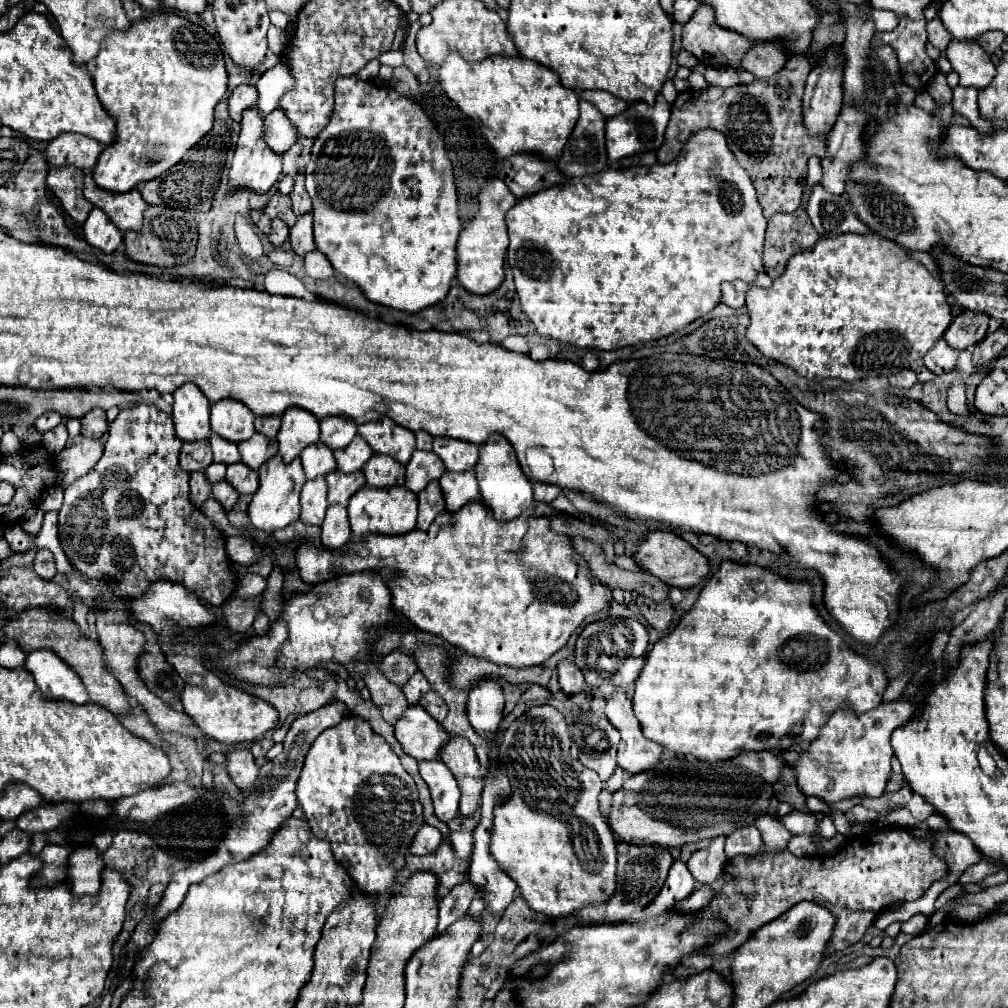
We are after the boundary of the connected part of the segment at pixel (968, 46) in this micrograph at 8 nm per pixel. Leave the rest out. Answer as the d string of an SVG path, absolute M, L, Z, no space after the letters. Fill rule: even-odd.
M954 39L946 49L946 57L952 69L960 75L962 87L986 87L996 75L996 67L990 55L972 39Z

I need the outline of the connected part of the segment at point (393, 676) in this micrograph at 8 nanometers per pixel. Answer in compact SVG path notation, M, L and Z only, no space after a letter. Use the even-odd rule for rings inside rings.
M392 651L390 655L386 655L386 659L382 659L380 669L384 671L384 675L392 683L402 687L418 667L416 667L416 663L414 663L414 659L410 655L406 655L402 651Z

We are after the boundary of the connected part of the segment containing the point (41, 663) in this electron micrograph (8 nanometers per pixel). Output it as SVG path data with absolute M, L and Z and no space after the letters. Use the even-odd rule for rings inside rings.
M36 649L26 657L26 669L34 675L40 691L52 699L66 699L74 705L88 703L82 679L50 649Z

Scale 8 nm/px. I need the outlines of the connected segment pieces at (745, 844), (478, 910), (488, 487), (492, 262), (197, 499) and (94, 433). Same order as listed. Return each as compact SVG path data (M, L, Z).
M754 825L740 827L726 839L726 855L732 859L736 855L752 855L762 849L760 831Z
M477 892L473 897L467 914L471 918L477 919L482 914L484 909L485 909L484 896L480 892Z
M490 435L480 445L480 457L478 457L474 471L476 471L478 485L480 485L482 503L492 511L496 521L512 521L524 515L526 511L530 511L530 507L534 505L532 481L522 473L516 453L512 445L508 443L508 439L504 439L504 435Z
M490 179L478 193L478 213L464 225L456 245L456 277L464 289L474 295L488 295L504 281L504 255L508 247L508 233L504 215L516 205L516 197L502 179Z
M194 471L190 473L190 499L196 507L202 507L202 503L210 497L212 485L208 483L204 471Z
M96 407L92 409L90 413L86 413L82 419L80 419L82 427L80 427L80 433L84 437L90 437L90 439L102 439L104 431L108 429L108 421L106 421L106 413L104 409Z

